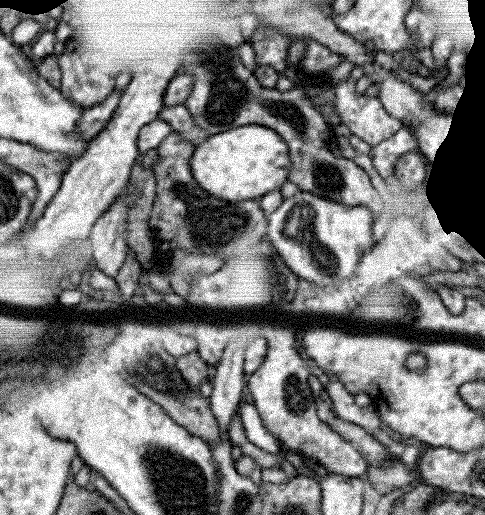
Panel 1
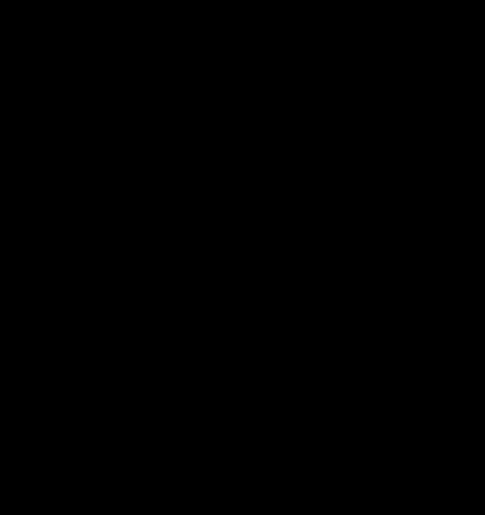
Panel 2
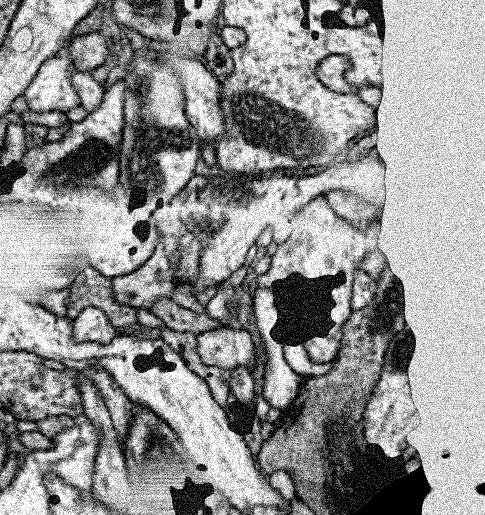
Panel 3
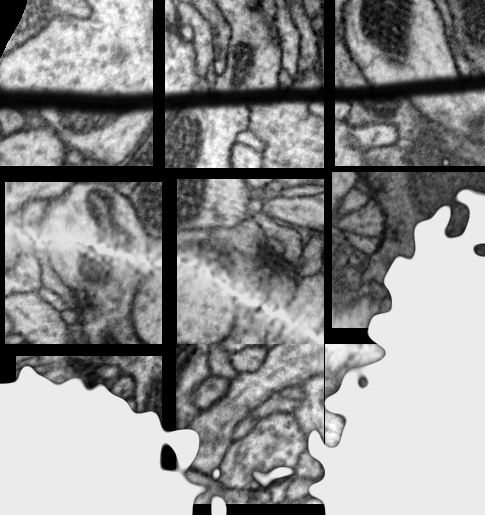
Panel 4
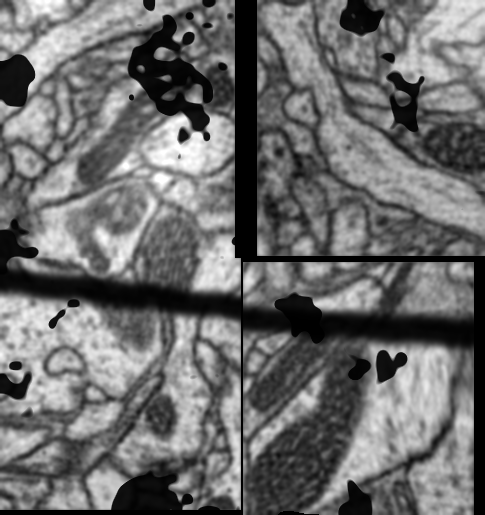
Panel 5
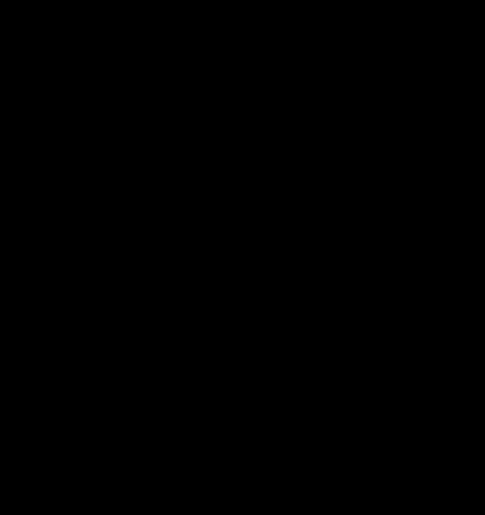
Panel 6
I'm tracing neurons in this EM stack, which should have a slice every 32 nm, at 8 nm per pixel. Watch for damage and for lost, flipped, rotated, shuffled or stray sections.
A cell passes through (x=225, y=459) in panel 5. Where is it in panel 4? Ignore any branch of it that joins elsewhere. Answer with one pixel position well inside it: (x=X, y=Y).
(x=312, y=4)

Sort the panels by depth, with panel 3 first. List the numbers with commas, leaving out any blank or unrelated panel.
3, 5, 1, 4

